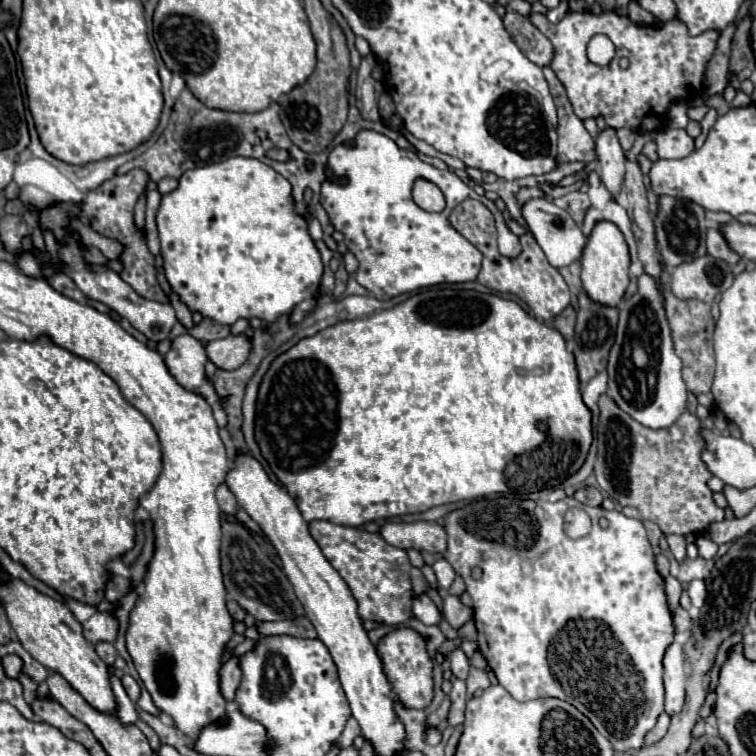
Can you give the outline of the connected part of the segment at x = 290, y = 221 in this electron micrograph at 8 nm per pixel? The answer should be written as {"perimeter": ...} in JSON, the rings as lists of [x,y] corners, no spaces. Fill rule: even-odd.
{"perimeter":[[[236,155],[186,171],[178,179],[178,187],[162,195],[156,225],[162,247],[160,255],[172,291],[192,313],[200,313],[220,325],[234,325],[238,319],[250,321],[254,317],[276,323],[320,287],[324,263],[308,233],[306,217],[294,211],[290,181],[254,157]]]}

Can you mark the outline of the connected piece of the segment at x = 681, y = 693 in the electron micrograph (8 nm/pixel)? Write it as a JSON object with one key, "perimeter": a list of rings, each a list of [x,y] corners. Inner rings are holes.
{"perimeter":[[[674,641],[664,655],[664,687],[666,687],[666,713],[674,715],[684,705],[686,697],[686,667],[684,649]]]}

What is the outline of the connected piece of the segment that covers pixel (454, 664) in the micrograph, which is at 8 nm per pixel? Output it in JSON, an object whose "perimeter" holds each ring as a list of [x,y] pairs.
{"perimeter":[[[456,647],[456,649],[450,653],[450,669],[452,669],[452,675],[458,677],[458,679],[466,679],[466,677],[468,677],[470,661],[468,661],[468,657],[464,655],[464,651],[462,651],[460,647]]]}

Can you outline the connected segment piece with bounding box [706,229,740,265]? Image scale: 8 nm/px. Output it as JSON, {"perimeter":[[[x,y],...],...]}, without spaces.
{"perimeter":[[[710,229],[708,231],[708,255],[714,257],[714,259],[720,259],[720,261],[726,261],[728,265],[736,265],[740,261],[740,257],[726,245],[722,233],[718,229]]]}

